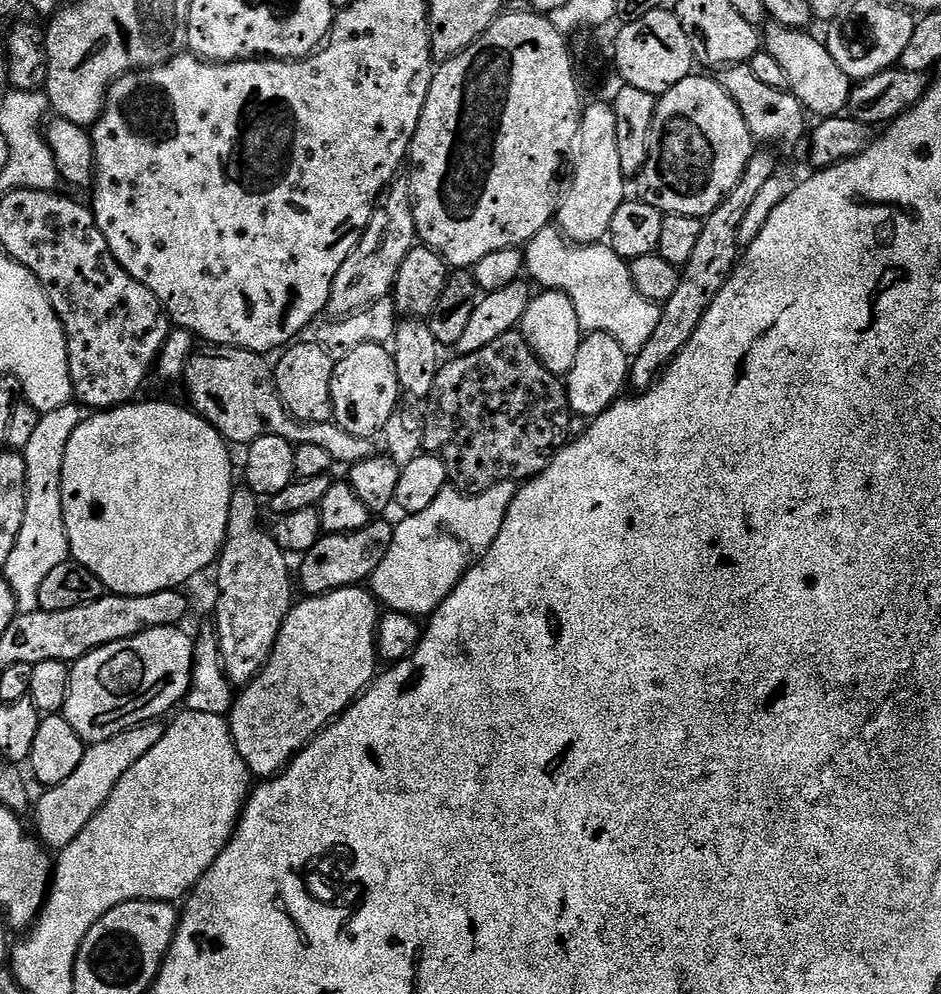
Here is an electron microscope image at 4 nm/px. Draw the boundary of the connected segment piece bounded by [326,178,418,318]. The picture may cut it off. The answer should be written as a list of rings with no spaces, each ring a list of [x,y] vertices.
[[[397,178],[379,201],[358,246],[354,246],[350,258],[342,262],[342,270],[338,270],[330,290],[327,315],[332,318],[353,316],[356,312],[370,308],[374,302],[389,299],[396,285],[398,269],[406,254],[410,254],[410,250],[417,247],[417,244],[416,223],[412,213],[412,185],[407,179]]]

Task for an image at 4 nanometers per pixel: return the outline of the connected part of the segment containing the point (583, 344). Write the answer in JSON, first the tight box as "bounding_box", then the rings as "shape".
{"bounding_box":[567,332,630,417],"shape":[[[590,332],[581,339],[578,346],[578,358],[574,358],[574,366],[567,374],[568,405],[577,417],[601,416],[609,406],[621,399],[623,388],[628,384],[630,356],[605,332]]]}

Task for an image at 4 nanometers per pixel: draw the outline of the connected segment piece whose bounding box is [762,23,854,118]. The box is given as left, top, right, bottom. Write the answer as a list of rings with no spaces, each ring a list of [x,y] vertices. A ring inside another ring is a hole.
[[[769,23],[763,29],[762,44],[778,61],[778,66],[782,66],[788,83],[787,91],[796,97],[801,108],[811,115],[813,112],[816,118],[841,115],[847,109],[854,82],[838,66],[838,62],[834,62],[827,43],[823,39],[815,40],[810,33],[808,30],[783,28],[780,24]]]

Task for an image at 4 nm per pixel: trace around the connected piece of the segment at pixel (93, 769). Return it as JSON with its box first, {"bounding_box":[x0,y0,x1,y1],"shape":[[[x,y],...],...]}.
{"bounding_box":[34,722,164,850],"shape":[[[149,722],[133,728],[131,732],[114,734],[114,738],[106,738],[106,742],[87,745],[82,762],[78,762],[78,770],[74,770],[74,774],[70,774],[66,782],[47,789],[42,795],[42,800],[34,808],[34,832],[41,845],[48,850],[70,846],[70,842],[74,842],[74,838],[78,838],[78,834],[86,830],[90,818],[94,818],[94,814],[102,810],[122,774],[126,774],[132,769],[134,762],[138,762],[138,758],[150,754],[150,750],[154,750],[154,746],[162,742],[164,729],[163,723]]]}

